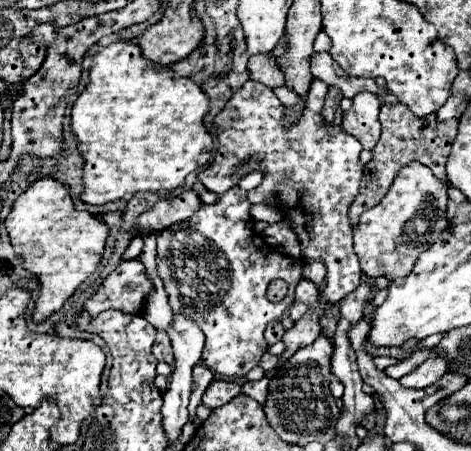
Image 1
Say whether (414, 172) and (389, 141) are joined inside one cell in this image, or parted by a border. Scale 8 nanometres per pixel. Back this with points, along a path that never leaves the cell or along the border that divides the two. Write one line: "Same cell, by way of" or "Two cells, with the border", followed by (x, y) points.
Two cells, with the border (373, 208), (382, 201), (382, 198), (388, 193), (389, 187), (396, 179), (398, 172), (406, 164), (413, 161), (424, 163), (434, 174)

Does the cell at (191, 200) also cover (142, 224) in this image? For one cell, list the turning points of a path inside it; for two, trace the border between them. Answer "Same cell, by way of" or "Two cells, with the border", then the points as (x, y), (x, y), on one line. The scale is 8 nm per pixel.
Same cell, by way of (177, 215), (145, 217)

